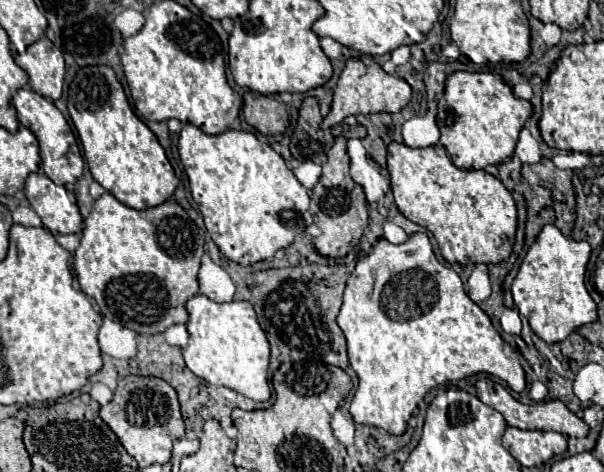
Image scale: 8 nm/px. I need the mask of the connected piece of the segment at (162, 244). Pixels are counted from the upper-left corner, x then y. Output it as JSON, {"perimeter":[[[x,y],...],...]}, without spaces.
{"perimeter":[[[104,192],[96,202],[90,216],[84,220],[82,240],[74,252],[78,284],[86,296],[96,300],[100,314],[128,326],[136,334],[160,334],[168,326],[186,324],[186,300],[198,292],[198,268],[200,258],[204,254],[204,238],[198,232],[198,226],[190,220],[184,208],[166,200],[160,206],[134,210],[122,202],[118,202],[110,192]]]}

